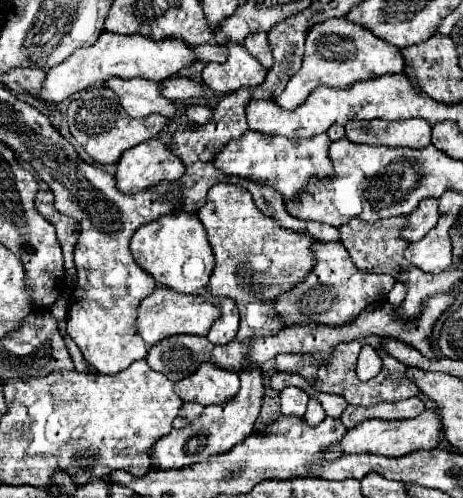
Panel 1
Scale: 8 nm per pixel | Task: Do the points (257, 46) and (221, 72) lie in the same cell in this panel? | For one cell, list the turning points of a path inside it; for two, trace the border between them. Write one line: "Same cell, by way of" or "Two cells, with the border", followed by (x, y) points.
Two cells, with the border (243, 44), (243, 46), (246, 47), (246, 49), (248, 50), (248, 53), (250, 53), (250, 55), (254, 57), (254, 59), (257, 59), (267, 70)

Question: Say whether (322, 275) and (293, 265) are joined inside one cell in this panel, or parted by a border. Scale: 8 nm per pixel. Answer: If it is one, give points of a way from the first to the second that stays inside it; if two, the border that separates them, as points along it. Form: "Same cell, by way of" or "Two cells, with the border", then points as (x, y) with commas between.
Two cells, with the border (285, 326), (285, 321), (279, 318), (276, 303), (284, 293), (304, 282), (306, 277), (314, 270), (317, 261), (313, 254), (312, 245), (316, 242)

